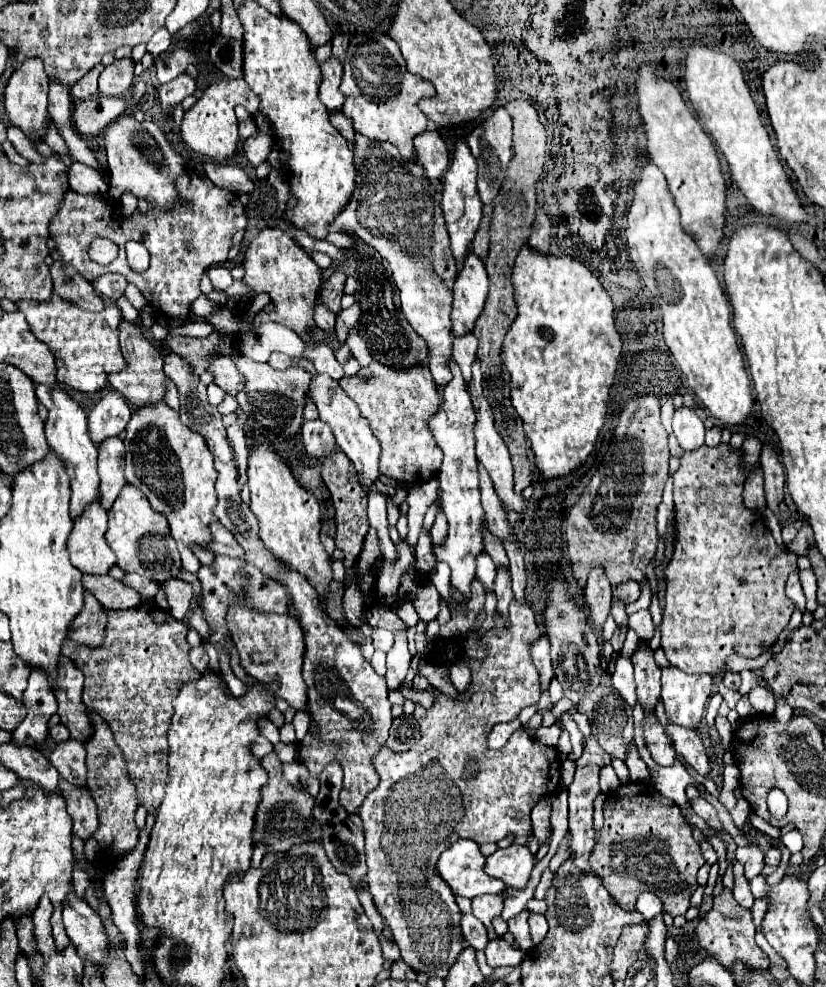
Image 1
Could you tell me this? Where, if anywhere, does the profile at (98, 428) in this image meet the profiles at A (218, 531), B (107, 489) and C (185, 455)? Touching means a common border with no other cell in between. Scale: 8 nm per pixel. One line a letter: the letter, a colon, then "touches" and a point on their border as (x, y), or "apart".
A: apart
B: touches (107, 438)
C: touches (129, 419)

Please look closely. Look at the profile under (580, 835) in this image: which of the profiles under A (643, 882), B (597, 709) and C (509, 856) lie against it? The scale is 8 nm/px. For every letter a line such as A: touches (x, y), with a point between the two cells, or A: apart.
A: touches (589, 856)
B: touches (601, 745)
C: apart

